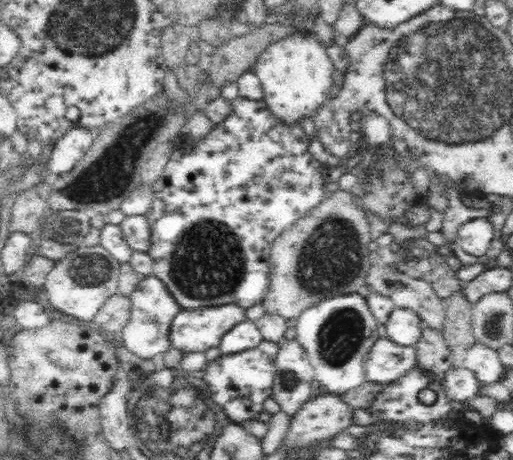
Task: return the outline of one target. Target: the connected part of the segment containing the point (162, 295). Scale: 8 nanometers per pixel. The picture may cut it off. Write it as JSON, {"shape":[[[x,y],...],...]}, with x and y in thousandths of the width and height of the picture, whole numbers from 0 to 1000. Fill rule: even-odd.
{"shape":[[[285,598],[251,643],[255,652],[255,691],[236,728],[242,752],[253,765],[283,783],[296,780],[308,770],[320,770],[333,754],[327,726],[335,696],[353,678],[353,667],[339,641],[331,637],[324,615],[304,598]]]}

